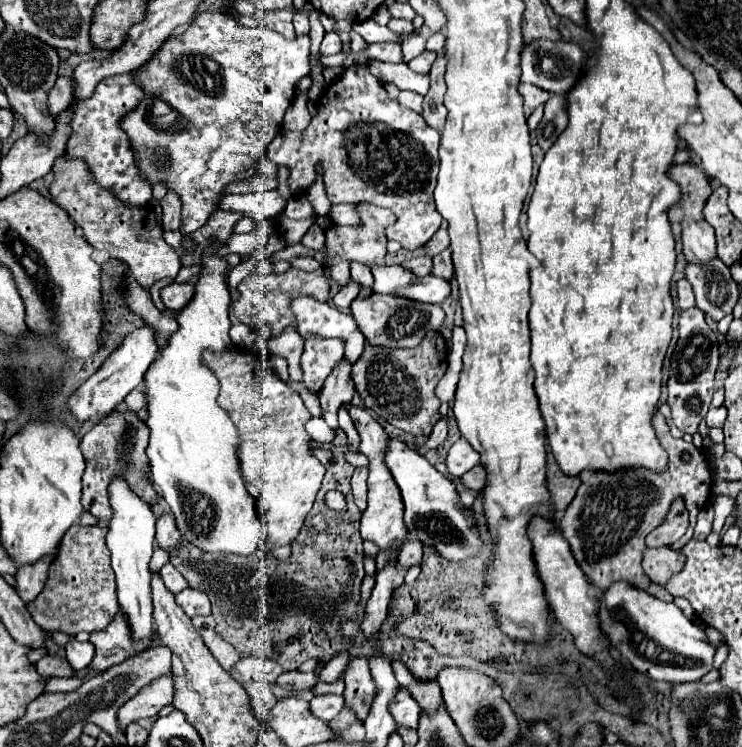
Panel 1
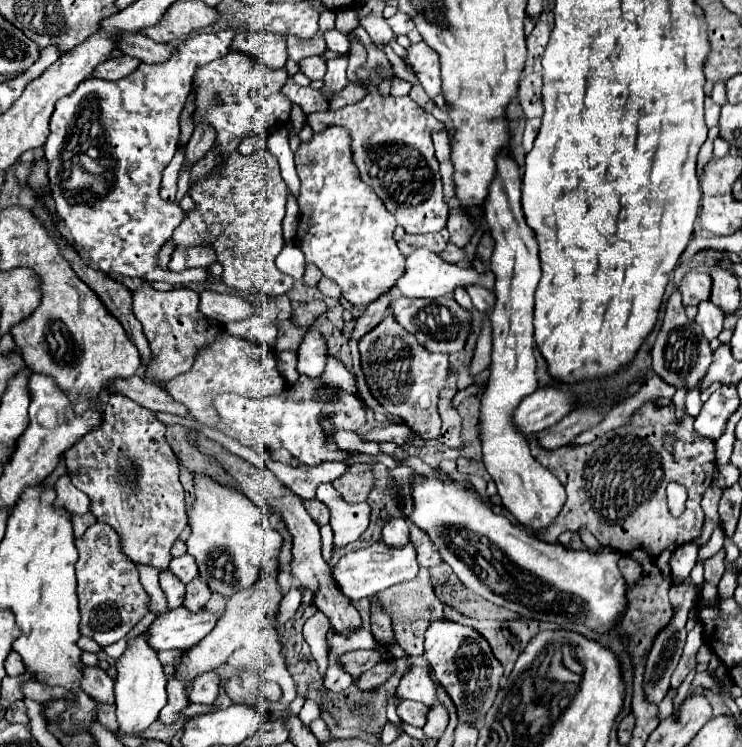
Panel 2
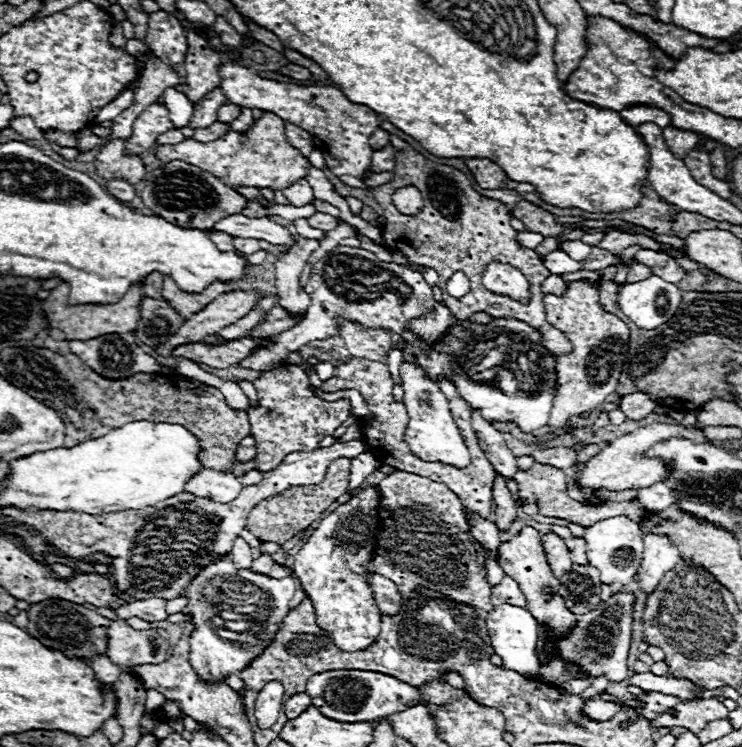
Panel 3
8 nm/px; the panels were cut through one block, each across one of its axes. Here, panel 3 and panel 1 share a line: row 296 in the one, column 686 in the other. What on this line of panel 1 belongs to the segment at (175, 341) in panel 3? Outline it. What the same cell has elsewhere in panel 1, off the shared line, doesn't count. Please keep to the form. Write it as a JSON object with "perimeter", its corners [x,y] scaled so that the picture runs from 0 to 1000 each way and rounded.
{"perimeter":[[[919,295],[919,337],[927,351],[951,351],[965,343],[962,305],[951,295]]]}

